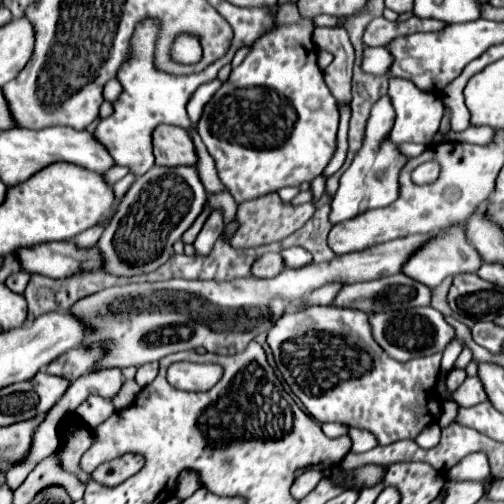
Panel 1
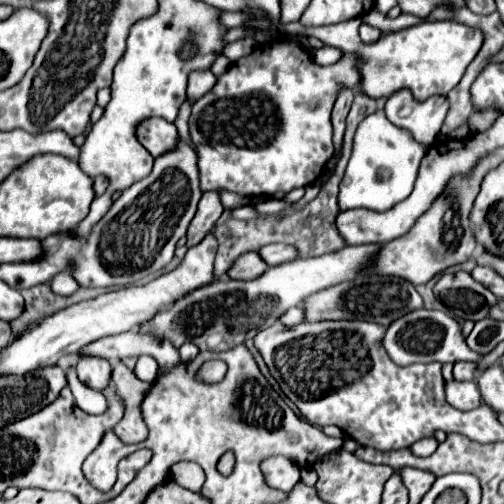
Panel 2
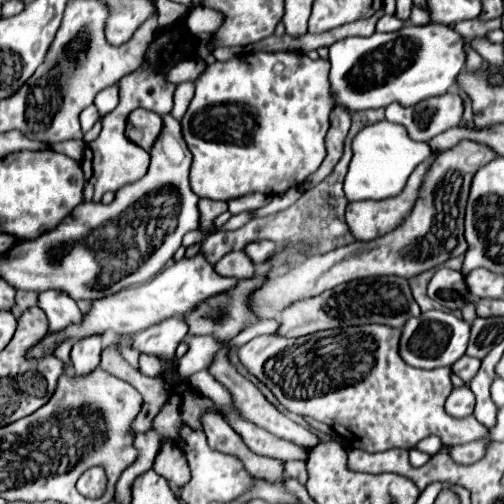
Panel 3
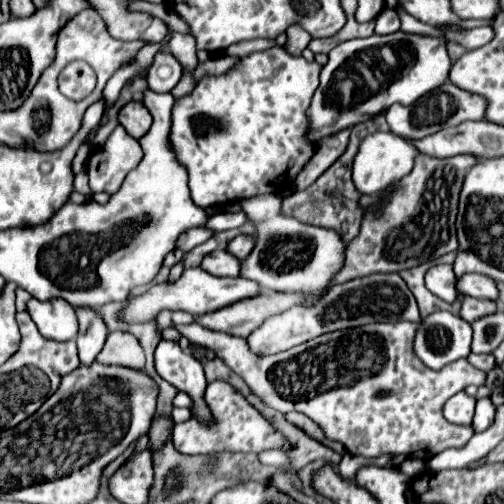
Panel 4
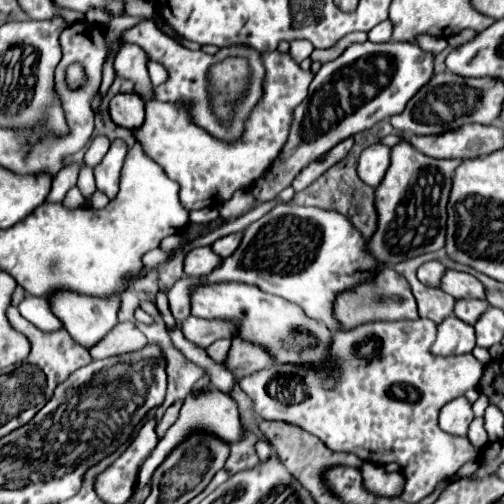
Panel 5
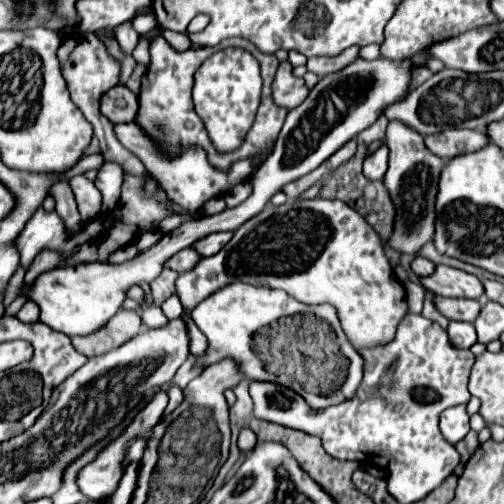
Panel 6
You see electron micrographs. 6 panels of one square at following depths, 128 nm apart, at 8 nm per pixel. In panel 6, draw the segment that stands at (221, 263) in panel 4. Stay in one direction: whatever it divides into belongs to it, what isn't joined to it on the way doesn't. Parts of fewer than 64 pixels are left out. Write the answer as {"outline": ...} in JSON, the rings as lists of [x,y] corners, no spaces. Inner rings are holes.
{"outline":[[[184,248],[176,256],[172,256],[172,260],[168,260],[168,264],[164,268],[170,268],[170,270],[176,270],[176,272],[182,274],[182,272],[194,268],[198,260],[200,260],[198,252],[194,252],[192,248]]]}

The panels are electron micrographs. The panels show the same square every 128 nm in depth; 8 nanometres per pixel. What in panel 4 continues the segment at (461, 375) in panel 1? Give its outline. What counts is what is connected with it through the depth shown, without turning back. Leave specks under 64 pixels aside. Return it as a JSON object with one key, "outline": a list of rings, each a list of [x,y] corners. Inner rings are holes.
{"outline":[[[470,354],[468,362],[484,372],[490,372],[494,368],[494,356],[492,354]]]}

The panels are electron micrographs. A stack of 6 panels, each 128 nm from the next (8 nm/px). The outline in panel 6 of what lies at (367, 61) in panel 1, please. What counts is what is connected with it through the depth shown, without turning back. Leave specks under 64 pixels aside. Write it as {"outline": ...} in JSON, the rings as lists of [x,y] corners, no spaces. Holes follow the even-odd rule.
{"outline":[[[288,62],[280,64],[272,90],[274,90],[274,102],[286,108],[300,106],[304,102],[304,96],[308,96],[308,88],[304,80],[292,76],[292,66]],[[128,122],[128,124],[114,124],[114,134],[120,140],[120,144],[124,144],[124,148],[128,148],[132,154],[136,154],[140,160],[144,160],[144,166],[148,168],[148,172],[156,178],[156,182],[164,188],[164,192],[182,208],[196,212],[202,210],[202,206],[210,200],[210,198],[218,198],[228,194],[238,182],[246,180],[252,174],[252,160],[240,160],[236,162],[228,172],[220,172],[214,166],[208,164],[206,160],[206,152],[202,148],[190,148],[188,152],[184,152],[182,156],[164,156],[156,142],[148,140],[148,136],[144,136],[144,132],[138,128],[138,124]]]}

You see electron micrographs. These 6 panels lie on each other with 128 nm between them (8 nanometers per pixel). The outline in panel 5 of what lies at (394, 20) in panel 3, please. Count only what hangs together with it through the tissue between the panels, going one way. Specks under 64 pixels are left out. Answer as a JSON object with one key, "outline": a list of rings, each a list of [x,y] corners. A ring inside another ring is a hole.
{"outline":[[[384,20],[382,24],[378,24],[376,28],[372,28],[368,32],[370,42],[388,42],[390,36],[392,36],[392,22],[390,20]]]}

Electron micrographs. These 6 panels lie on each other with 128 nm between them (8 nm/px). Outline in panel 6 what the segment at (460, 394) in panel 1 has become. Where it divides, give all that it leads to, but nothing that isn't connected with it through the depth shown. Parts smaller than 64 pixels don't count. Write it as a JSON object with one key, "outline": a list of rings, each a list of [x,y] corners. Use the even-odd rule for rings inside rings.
{"outline":[[[452,406],[442,412],[440,414],[440,432],[450,444],[460,442],[470,432],[466,406]]]}

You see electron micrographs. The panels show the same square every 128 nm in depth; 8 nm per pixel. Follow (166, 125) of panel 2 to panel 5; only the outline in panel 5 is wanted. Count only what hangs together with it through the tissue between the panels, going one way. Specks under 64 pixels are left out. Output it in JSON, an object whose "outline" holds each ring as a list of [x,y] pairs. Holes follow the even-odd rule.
{"outline":[[[120,92],[110,100],[110,118],[118,126],[134,130],[144,122],[144,102],[134,92],[132,94]]]}

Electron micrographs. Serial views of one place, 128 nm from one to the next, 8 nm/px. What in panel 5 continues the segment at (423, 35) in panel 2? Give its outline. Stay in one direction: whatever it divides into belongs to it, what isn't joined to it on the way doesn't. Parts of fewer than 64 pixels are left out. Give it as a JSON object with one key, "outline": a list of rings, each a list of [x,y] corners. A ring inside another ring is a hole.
{"outline":[[[364,42],[364,44],[352,44],[340,58],[322,64],[322,68],[318,70],[318,74],[314,76],[314,80],[310,84],[308,96],[294,110],[292,130],[288,134],[288,140],[286,140],[280,156],[274,160],[274,166],[270,168],[270,172],[266,172],[250,188],[256,202],[274,200],[284,188],[288,188],[292,184],[294,176],[300,170],[304,170],[310,162],[324,156],[328,150],[332,150],[336,144],[340,144],[348,136],[364,132],[364,130],[372,128],[376,122],[402,112],[406,102],[432,78],[432,62],[434,62],[434,56],[420,50],[418,44],[408,44],[408,42],[372,44],[372,42]]]}

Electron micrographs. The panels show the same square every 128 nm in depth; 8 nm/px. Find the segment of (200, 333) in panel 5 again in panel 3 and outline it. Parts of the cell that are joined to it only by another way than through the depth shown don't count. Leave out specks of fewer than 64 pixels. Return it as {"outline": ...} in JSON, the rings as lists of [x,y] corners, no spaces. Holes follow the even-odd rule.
{"outline":[[[460,142],[448,152],[442,152],[434,158],[432,168],[428,172],[428,180],[424,180],[420,188],[420,196],[412,206],[412,212],[404,218],[400,228],[370,240],[370,242],[352,242],[340,246],[322,256],[310,256],[302,264],[296,264],[284,276],[276,276],[266,280],[256,292],[250,296],[250,310],[258,320],[274,320],[288,304],[296,300],[306,300],[336,288],[338,284],[368,278],[368,276],[386,276],[396,274],[402,278],[412,278],[424,270],[430,270],[448,258],[462,256],[466,252],[464,240],[464,208],[472,184],[472,176],[478,168],[492,162],[496,154],[476,142]]]}

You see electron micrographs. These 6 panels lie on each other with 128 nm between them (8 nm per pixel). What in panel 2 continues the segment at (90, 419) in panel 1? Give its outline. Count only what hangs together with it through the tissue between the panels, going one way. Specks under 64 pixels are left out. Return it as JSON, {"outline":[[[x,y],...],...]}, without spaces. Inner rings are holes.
{"outline":[[[70,366],[66,370],[66,378],[68,378],[68,388],[72,390],[74,398],[76,398],[76,404],[88,412],[88,414],[102,414],[106,410],[106,398],[102,396],[102,392],[96,392],[88,386],[84,386],[78,376],[76,376],[76,370]]]}

